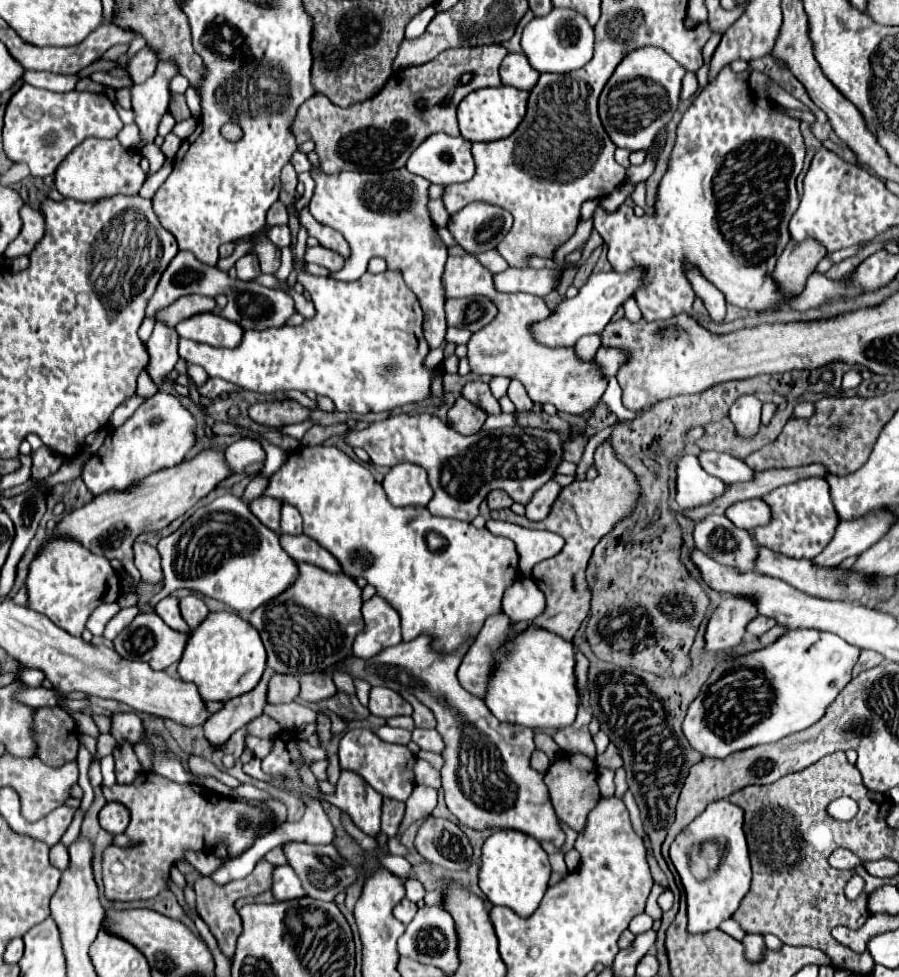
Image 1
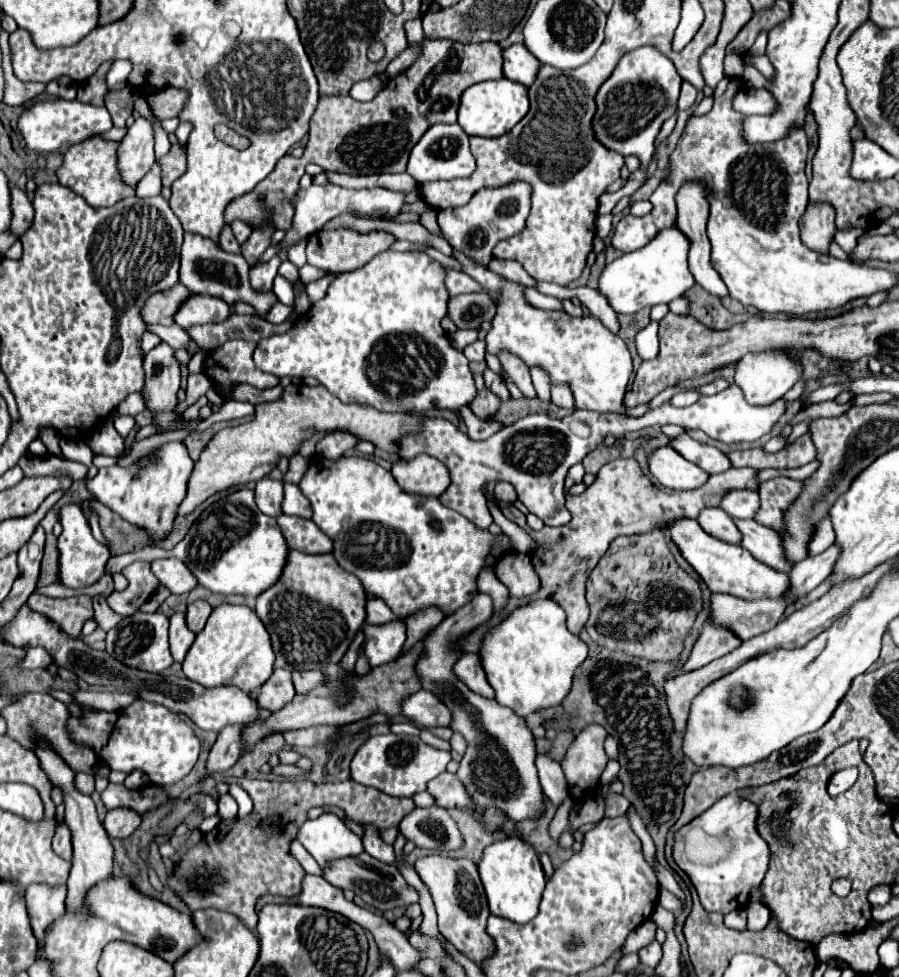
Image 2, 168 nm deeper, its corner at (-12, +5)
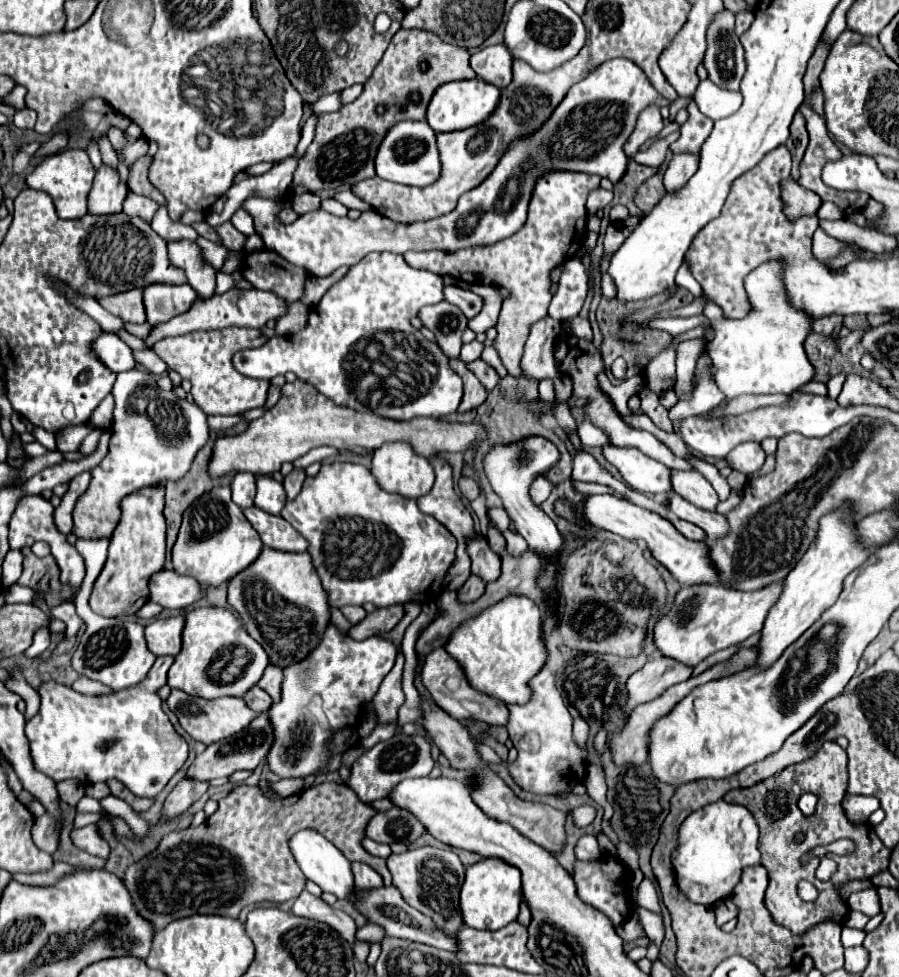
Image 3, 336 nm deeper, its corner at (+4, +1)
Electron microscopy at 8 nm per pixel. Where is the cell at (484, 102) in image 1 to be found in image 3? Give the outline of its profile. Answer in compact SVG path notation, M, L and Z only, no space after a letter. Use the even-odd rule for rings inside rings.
M482 78L450 82L450 84L446 82L434 92L432 102L428 106L426 122L434 128L434 132L452 132L452 130L472 128L472 126L488 120L488 116L492 116L498 100L500 100L500 90L496 86L484 82Z

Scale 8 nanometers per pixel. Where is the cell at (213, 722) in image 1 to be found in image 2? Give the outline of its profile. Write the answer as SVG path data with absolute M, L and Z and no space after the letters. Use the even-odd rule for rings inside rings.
M224 728L224 732L218 734L216 744L210 750L206 772L226 772L230 770L240 758L240 728Z

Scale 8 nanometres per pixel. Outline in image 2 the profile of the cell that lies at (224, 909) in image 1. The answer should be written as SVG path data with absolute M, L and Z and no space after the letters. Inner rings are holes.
M232 778L234 782L240 782L242 788L250 794L254 802L254 810L246 818L236 818L232 822L218 822L214 830L208 834L202 834L200 842L192 846L180 862L174 864L172 874L168 876L168 888L192 910L202 908L216 908L230 914L240 916L248 928L256 928L258 914L254 910L256 900L264 894L280 894L280 896L298 896L302 890L302 880L306 876L300 862L290 854L290 842L296 838L300 826L308 820L308 810L314 806L338 806L346 812L348 818L354 822L366 826L372 824L376 828L390 828L398 826L398 822L414 808L412 798L392 798L384 796L382 792L376 792L374 788L364 788L356 784L354 780L346 782L326 782L326 784L314 784L310 780L298 780L298 782L268 782L268 780L248 780L248 778Z

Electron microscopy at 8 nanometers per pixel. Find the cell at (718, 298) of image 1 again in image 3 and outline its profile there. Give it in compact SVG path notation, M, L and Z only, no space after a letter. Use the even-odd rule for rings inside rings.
M674 154L664 174L664 188L666 192L680 190L696 172L698 158L694 154Z

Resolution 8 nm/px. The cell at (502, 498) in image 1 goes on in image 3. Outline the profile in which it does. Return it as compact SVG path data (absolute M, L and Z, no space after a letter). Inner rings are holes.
M462 476L462 480L460 480L460 492L468 498L468 500L476 500L478 496L480 496L480 488L478 488L478 484L472 480L472 478L466 478L466 476Z

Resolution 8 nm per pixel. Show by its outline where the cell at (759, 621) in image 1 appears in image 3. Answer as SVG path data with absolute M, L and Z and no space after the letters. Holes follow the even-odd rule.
M778 580L776 584L768 584L768 588L760 588L756 592L732 592L730 588L722 586L692 586L682 588L676 594L672 610L656 622L654 626L654 642L662 650L662 654L672 656L678 662L684 664L698 664L706 656L736 646L750 638L752 634L760 632L764 626L764 620L780 598L784 580Z

